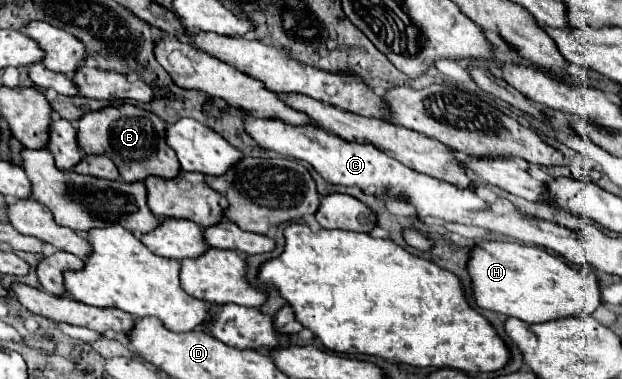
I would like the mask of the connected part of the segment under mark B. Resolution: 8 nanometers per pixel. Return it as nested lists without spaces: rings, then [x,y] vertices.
[[[133,104],[109,106],[99,112],[85,114],[79,122],[79,148],[83,154],[105,154],[117,166],[123,182],[143,182],[149,176],[175,178],[181,172],[175,152],[167,144],[167,124],[153,112],[141,110]]]

